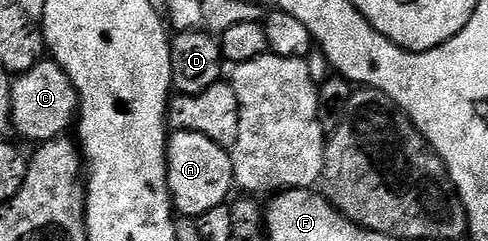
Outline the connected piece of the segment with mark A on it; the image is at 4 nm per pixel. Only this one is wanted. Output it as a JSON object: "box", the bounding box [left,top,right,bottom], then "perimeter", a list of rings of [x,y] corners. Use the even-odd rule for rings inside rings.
{"box":[166,131,235,219],"perimeter":[[[174,131],[166,143],[166,174],[171,202],[179,214],[186,219],[197,219],[204,211],[223,204],[230,189],[235,188],[234,168],[229,152],[223,146],[212,143],[199,133]]]}

